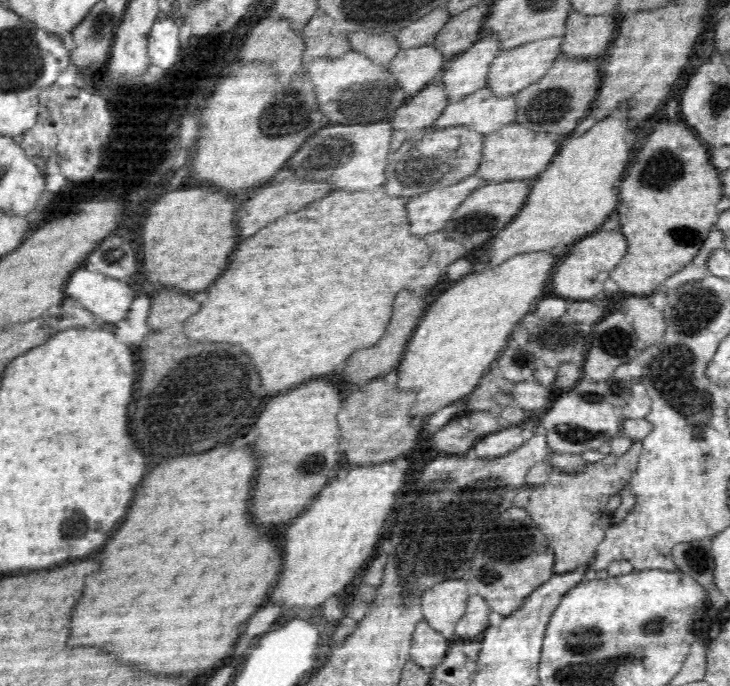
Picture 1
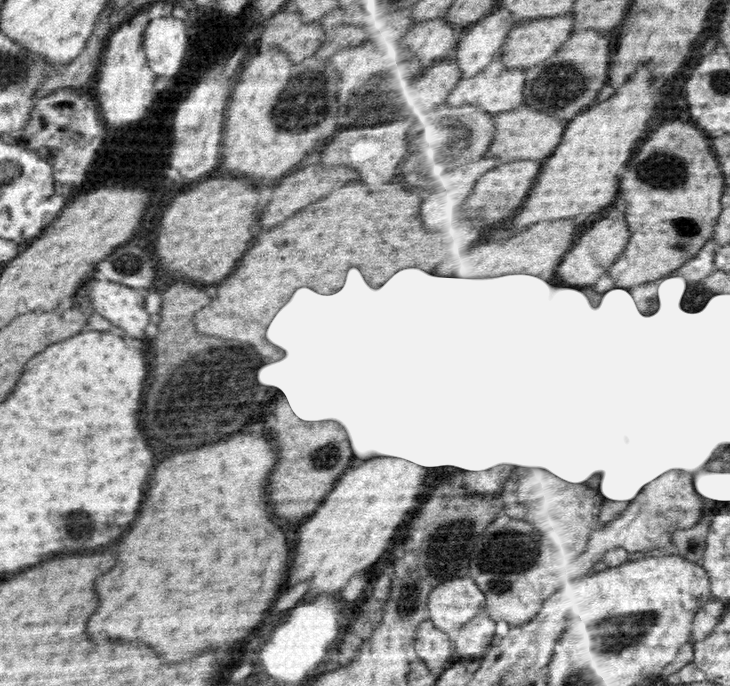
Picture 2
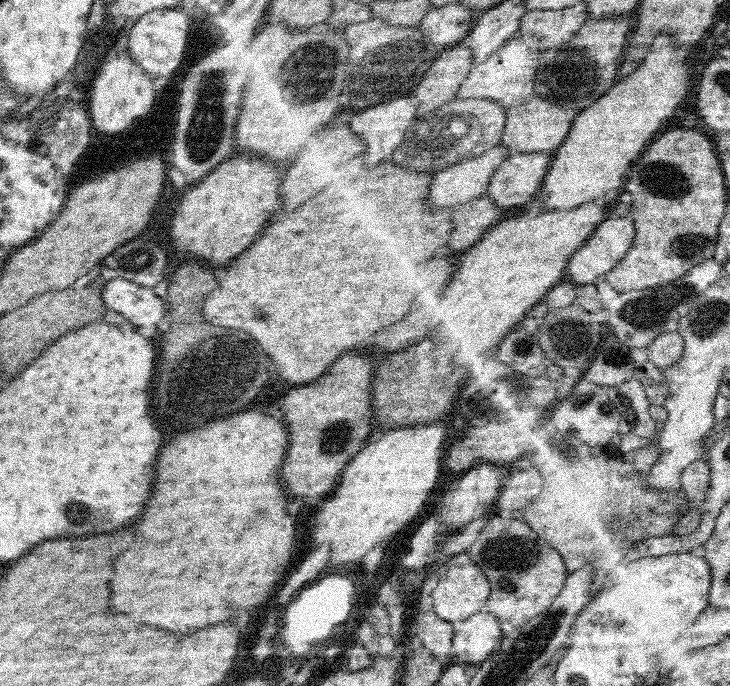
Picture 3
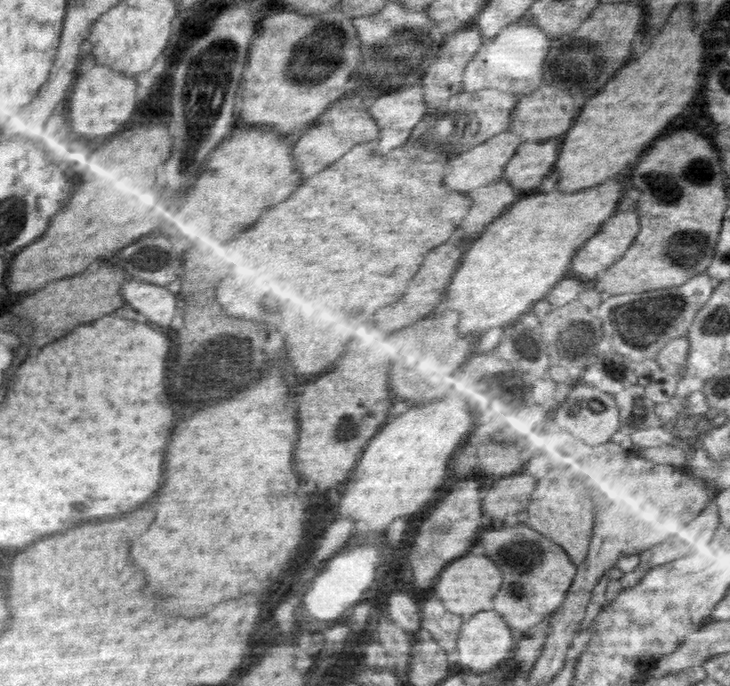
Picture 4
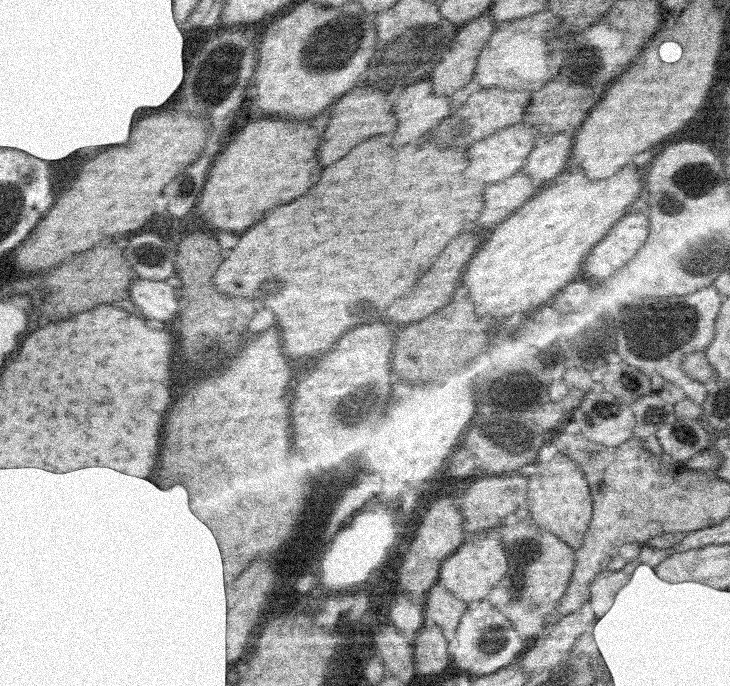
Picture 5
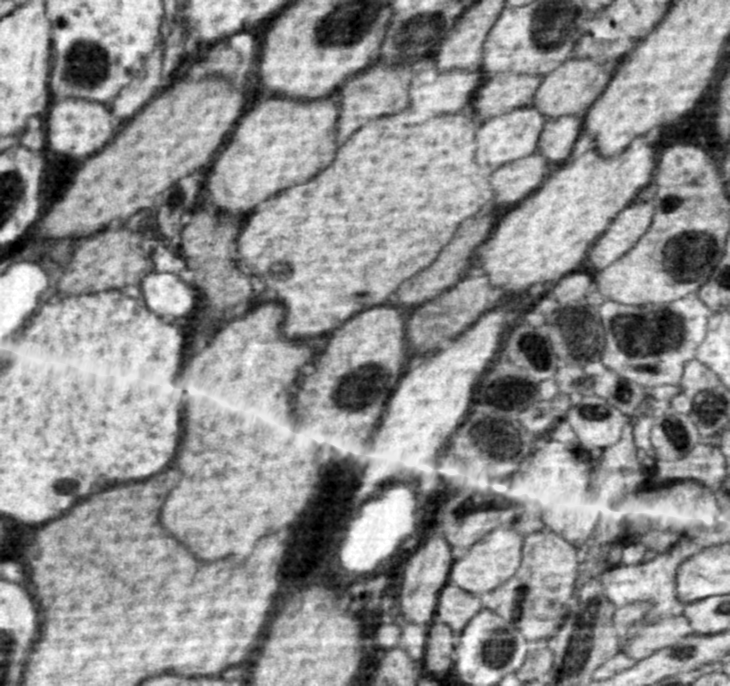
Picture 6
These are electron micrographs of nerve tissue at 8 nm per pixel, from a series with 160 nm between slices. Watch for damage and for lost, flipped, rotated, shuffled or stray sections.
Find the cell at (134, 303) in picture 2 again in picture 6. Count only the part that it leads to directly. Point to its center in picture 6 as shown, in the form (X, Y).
(164, 293)

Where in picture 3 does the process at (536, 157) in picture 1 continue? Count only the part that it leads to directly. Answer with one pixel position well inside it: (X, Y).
(537, 126)

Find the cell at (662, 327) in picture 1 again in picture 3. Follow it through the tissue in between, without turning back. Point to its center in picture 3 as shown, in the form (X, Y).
(667, 349)

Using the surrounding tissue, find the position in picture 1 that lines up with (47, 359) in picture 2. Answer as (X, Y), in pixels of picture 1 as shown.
(44, 351)

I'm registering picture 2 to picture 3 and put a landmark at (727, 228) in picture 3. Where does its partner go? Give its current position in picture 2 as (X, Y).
(727, 225)

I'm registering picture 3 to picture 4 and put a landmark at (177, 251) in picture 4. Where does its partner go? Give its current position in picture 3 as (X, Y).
(172, 253)

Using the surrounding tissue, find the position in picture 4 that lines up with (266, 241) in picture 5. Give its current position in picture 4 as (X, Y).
(264, 235)

